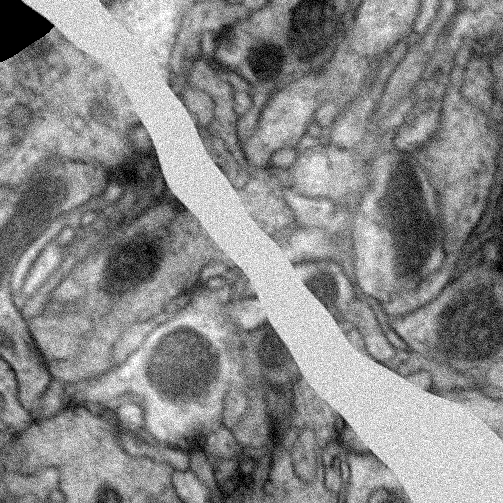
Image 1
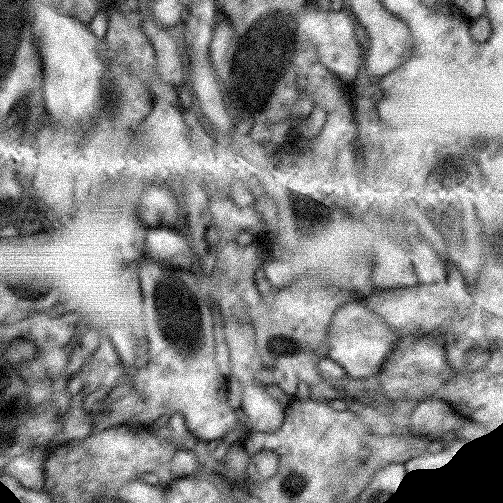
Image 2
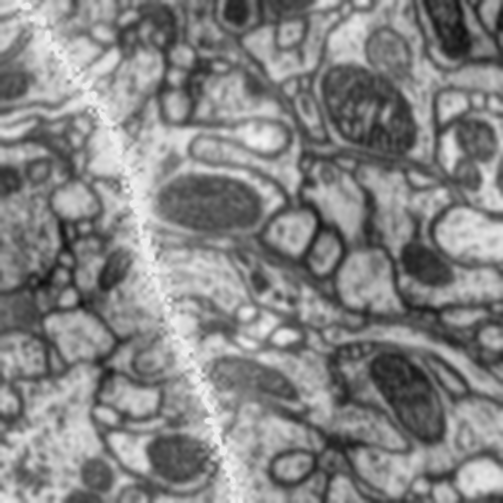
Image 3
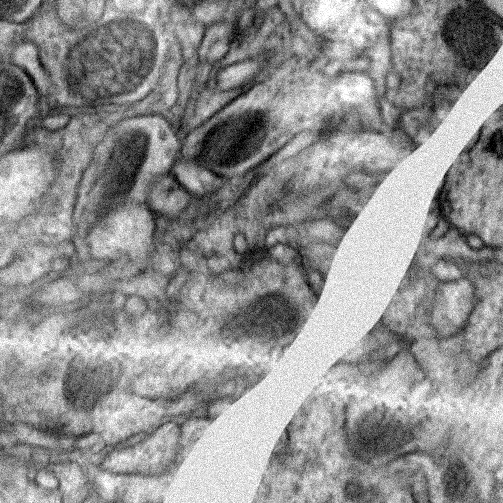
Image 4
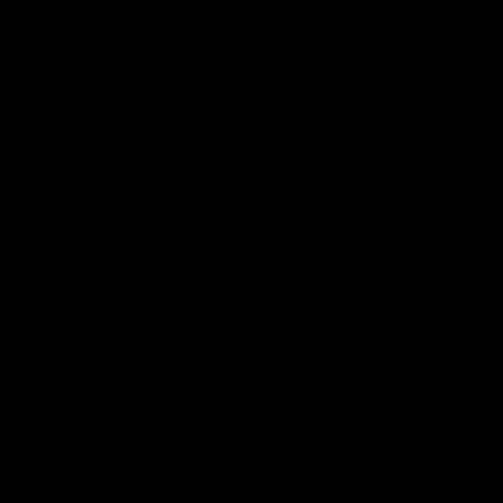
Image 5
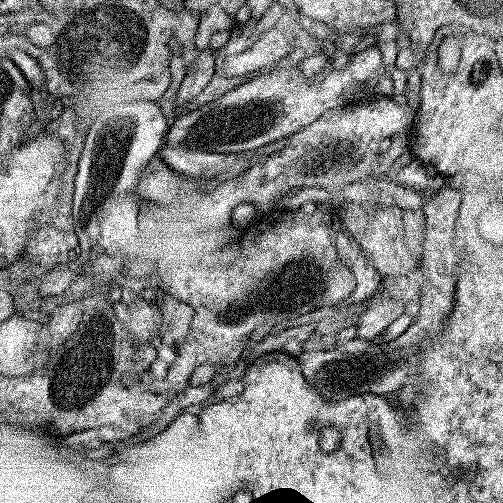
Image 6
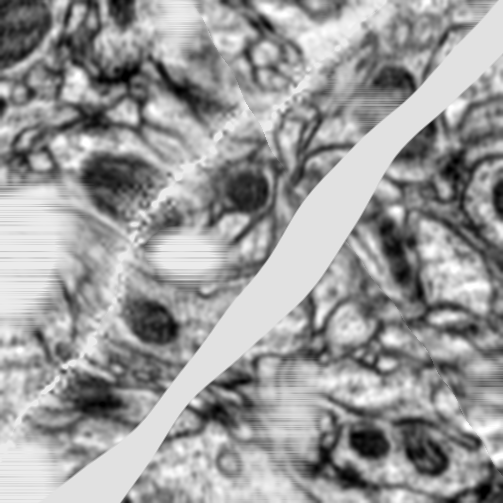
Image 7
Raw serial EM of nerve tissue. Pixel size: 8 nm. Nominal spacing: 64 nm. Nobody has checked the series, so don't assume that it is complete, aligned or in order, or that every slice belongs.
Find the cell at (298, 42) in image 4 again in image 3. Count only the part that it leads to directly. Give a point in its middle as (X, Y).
(175, 104)

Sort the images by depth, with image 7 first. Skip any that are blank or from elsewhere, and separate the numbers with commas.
7, 1, 6, 4, 2, 3

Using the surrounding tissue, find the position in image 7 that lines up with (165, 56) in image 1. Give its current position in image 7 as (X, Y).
(285, 479)

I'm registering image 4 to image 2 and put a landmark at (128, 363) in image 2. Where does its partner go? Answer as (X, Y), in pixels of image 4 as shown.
(254, 65)

